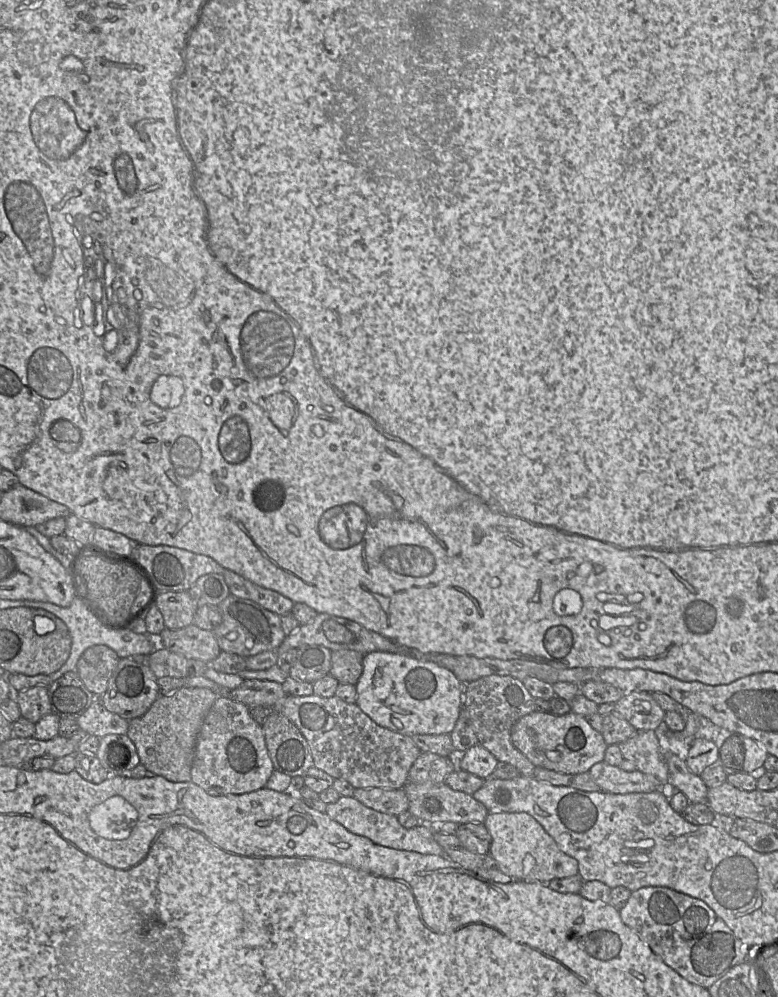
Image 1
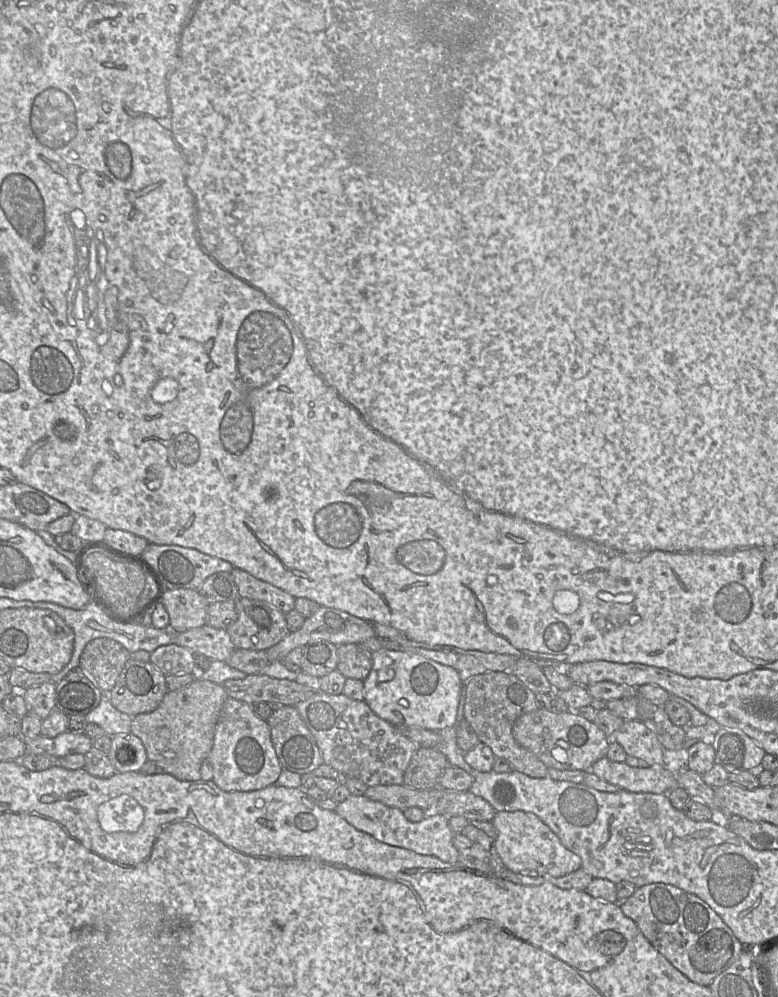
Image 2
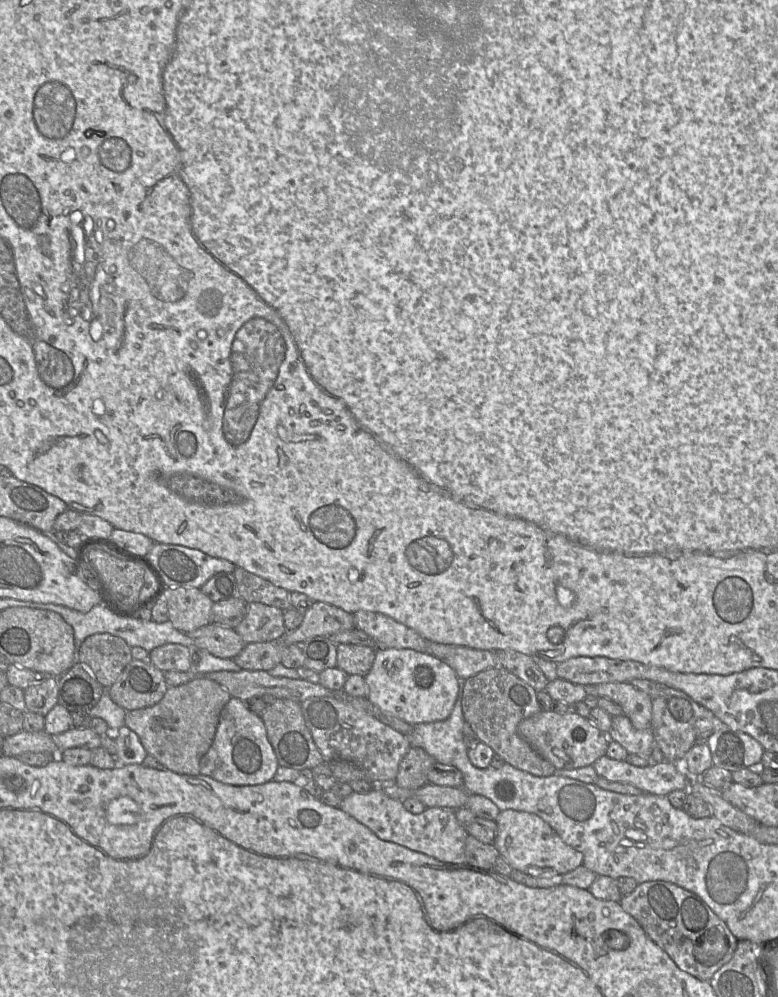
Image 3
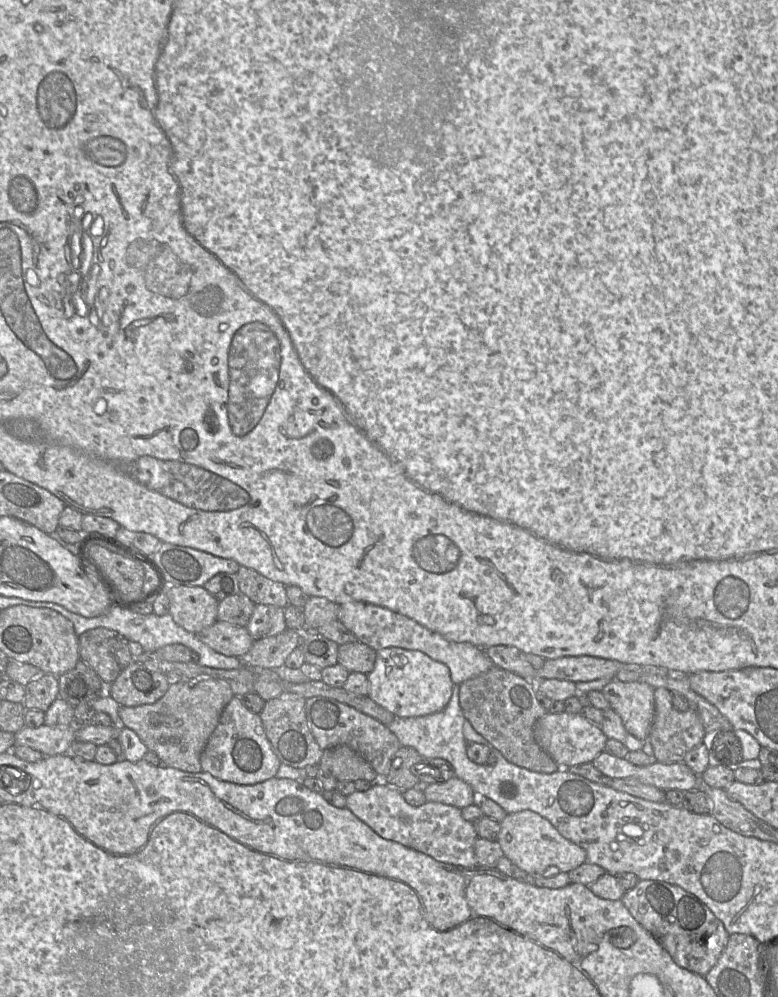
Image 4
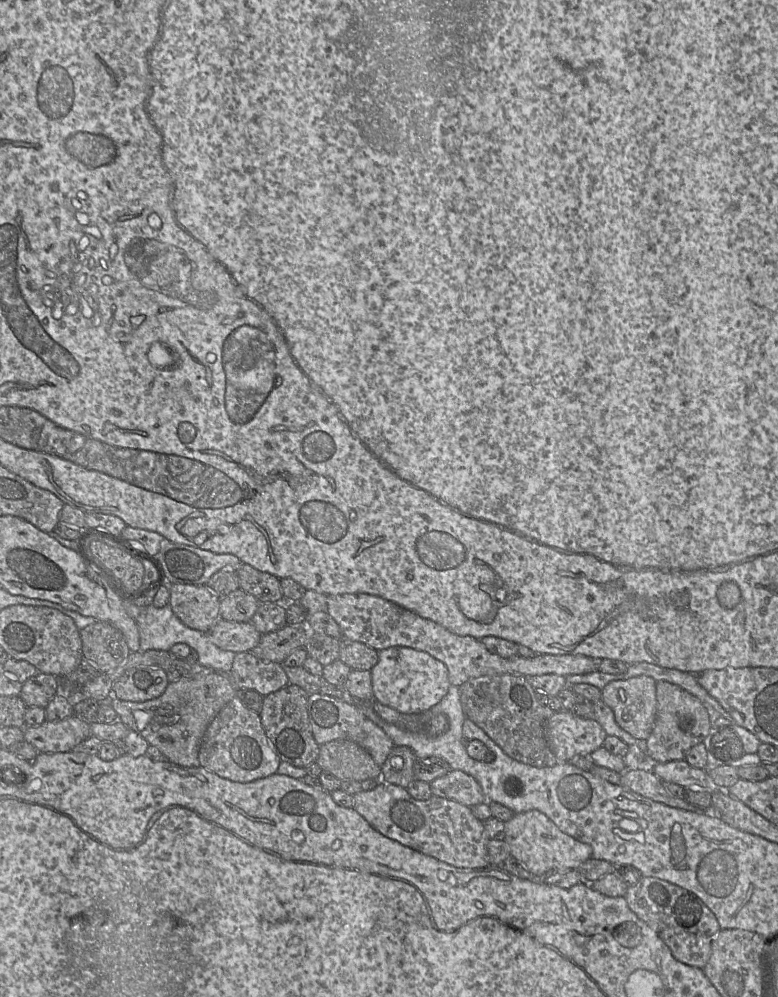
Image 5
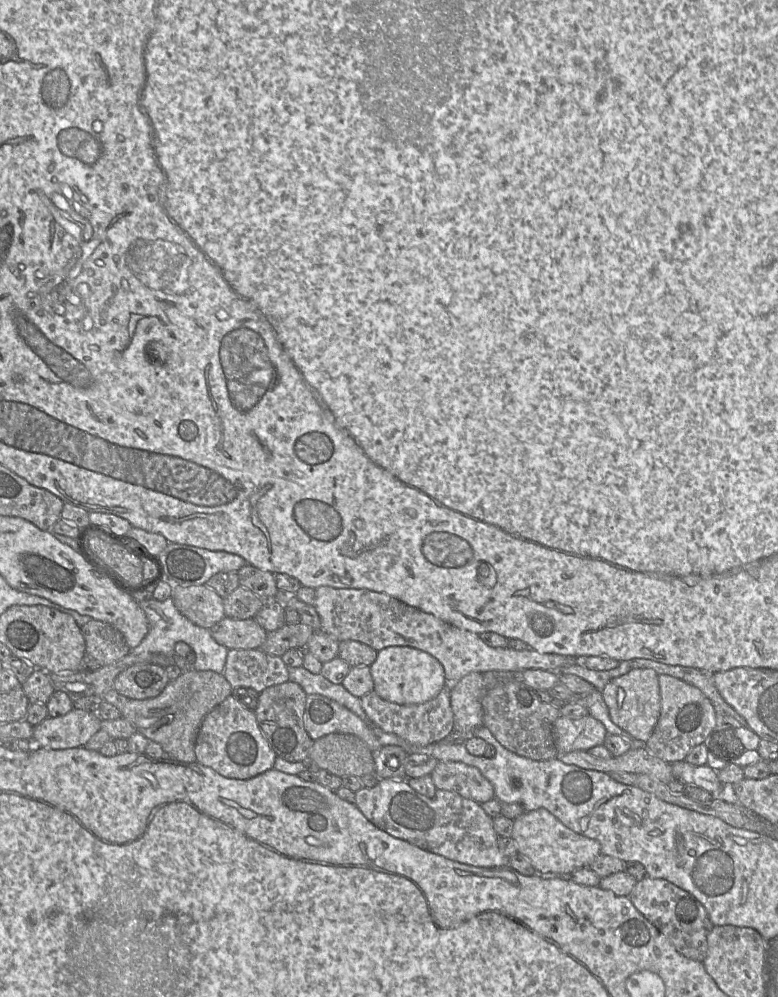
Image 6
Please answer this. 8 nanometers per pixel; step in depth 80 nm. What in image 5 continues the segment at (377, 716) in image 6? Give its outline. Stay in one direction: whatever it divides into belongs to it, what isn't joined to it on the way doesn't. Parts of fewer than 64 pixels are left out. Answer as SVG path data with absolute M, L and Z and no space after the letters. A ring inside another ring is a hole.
M372 700L371 705L384 721L407 731L435 738L443 735L449 728L449 720L442 712L433 712L429 709L420 714L404 714L376 700Z

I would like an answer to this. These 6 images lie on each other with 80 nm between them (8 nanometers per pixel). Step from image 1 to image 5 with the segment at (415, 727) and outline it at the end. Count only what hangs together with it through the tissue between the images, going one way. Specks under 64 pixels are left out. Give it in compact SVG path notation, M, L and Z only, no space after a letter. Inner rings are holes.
M392 646L378 651L379 660L370 670L373 700L404 714L420 714L438 704L447 694L450 682L445 664L425 651Z

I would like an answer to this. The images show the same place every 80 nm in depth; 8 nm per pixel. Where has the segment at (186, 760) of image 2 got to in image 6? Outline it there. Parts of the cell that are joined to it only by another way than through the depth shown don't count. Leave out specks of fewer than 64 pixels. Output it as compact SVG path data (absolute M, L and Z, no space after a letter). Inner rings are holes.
M184 670L175 680L170 680L156 697L144 700L127 698L114 688L103 695L103 701L114 705L148 740L157 742L167 757L183 763L196 762L195 744L201 723L205 716L217 705L232 695L233 688L223 673L211 670Z

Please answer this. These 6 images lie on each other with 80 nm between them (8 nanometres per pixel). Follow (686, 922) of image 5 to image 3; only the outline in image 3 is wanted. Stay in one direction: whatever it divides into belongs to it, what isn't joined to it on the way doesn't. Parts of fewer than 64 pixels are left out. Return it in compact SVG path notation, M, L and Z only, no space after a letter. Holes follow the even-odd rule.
M647 881L623 896L619 904L681 970L701 981L709 981L733 957L738 939L706 902L689 890L666 881Z

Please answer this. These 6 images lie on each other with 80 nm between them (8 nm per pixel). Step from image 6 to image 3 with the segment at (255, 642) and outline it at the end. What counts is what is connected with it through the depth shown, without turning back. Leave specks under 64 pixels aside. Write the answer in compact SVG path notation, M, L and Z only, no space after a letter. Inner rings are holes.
M210 623L191 633L186 633L194 644L219 658L233 659L246 646L235 629Z

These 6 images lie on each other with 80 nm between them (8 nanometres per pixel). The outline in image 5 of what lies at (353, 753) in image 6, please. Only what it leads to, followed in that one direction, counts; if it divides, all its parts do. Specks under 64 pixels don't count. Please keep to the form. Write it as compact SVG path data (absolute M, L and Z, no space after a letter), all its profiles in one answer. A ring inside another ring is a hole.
M337 739L320 745L316 763L340 781L381 780L381 767L368 751L350 740Z

